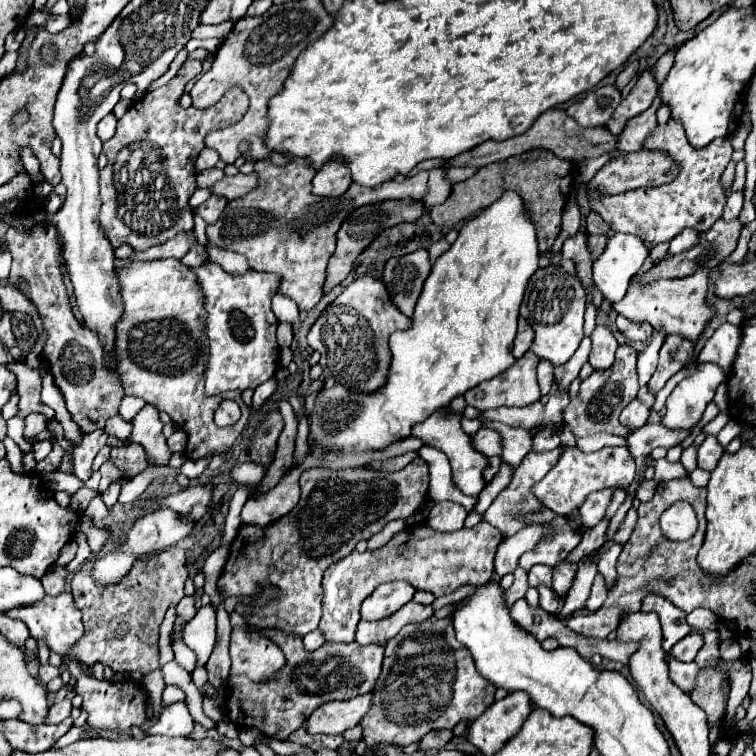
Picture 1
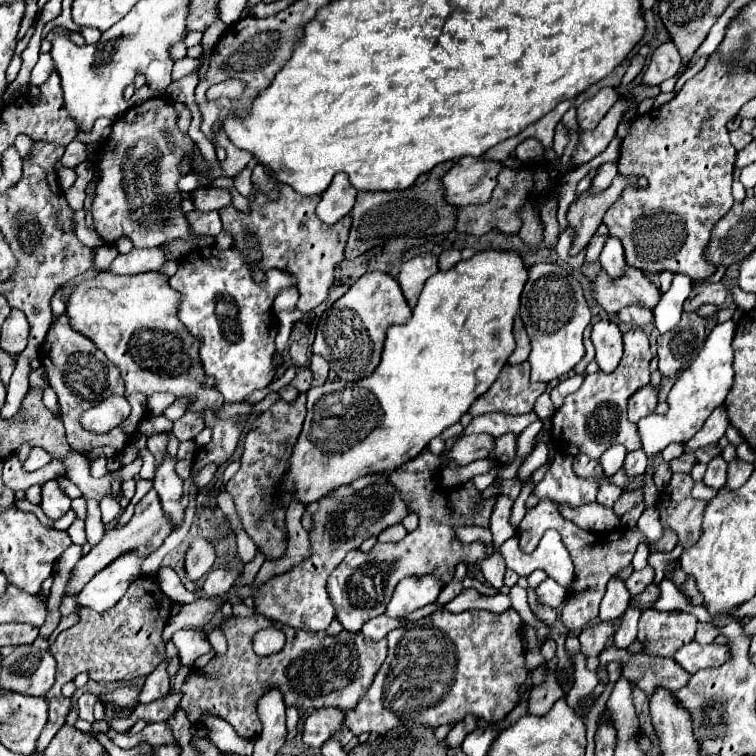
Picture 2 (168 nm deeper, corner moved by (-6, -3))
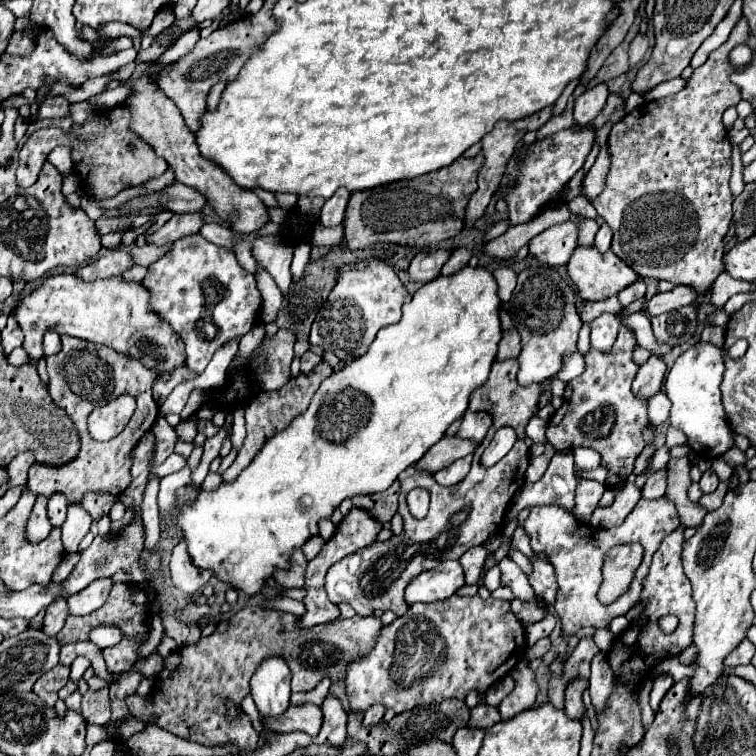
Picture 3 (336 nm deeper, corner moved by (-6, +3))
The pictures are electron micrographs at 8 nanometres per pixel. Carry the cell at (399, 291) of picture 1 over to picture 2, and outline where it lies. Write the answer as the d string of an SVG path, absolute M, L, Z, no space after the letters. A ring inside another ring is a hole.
M417 255L417 257L409 259L407 263L403 263L397 281L403 289L403 295L409 303L409 307L413 307L417 303L417 297L419 297L425 281L431 275L435 275L437 271L439 271L439 267L437 267L435 255Z

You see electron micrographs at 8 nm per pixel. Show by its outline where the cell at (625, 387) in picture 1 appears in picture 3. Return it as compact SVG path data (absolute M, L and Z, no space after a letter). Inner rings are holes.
M629 327L619 329L619 337L611 353L597 353L591 349L585 355L585 373L567 383L563 405L551 415L547 425L547 441L557 449L575 449L591 447L601 453L603 465L611 469L605 487L613 489L633 471L633 463L645 447L641 441L641 429L649 423L647 403L637 401L631 393L631 383L639 371L639 365L633 361L633 349L637 339Z

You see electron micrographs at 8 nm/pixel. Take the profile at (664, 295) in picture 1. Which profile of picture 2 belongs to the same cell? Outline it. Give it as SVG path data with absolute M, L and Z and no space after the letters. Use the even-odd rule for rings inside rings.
M625 267L623 275L617 279L609 279L609 275L605 275L601 269L599 275L591 281L591 293L597 305L601 305L607 313L619 313L623 307L635 303L655 309L663 295L643 271L633 267Z

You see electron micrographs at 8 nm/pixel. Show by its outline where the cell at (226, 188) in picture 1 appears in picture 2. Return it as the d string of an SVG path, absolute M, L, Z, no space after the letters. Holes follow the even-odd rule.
M199 187L189 195L195 205L195 211L219 211L221 207L231 203L229 191L219 187Z

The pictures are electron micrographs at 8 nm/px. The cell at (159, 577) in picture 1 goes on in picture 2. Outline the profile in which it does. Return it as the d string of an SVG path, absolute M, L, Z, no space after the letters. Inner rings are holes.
M139 577L129 585L129 591L121 597L121 601L105 613L97 613L91 609L79 611L79 621L67 631L59 633L55 643L49 647L51 655L57 661L57 677L53 687L45 693L45 701L49 703L49 721L39 737L37 749L45 751L55 733L63 727L67 717L67 705L71 705L63 695L61 687L75 679L77 673L87 671L95 681L131 681L137 677L147 677L163 659L165 659L165 643L161 639L163 627L169 621L173 601L161 593L155 579Z

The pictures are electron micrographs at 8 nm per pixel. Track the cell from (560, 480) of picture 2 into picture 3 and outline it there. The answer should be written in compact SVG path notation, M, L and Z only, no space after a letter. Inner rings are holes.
M579 479L575 490L575 513L579 521L587 521L589 513L599 505L605 487L593 479Z

